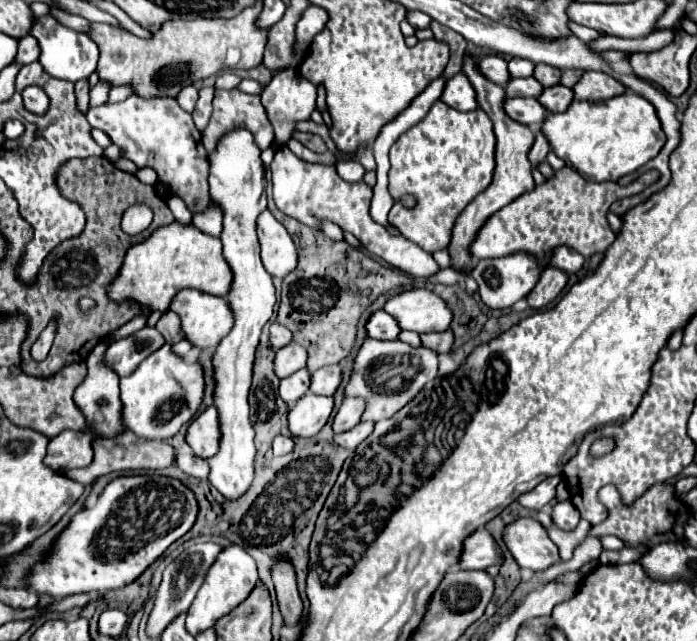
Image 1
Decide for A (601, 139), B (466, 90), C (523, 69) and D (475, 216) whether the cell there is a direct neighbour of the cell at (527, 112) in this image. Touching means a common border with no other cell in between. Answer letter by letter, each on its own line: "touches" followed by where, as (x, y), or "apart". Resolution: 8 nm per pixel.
A: touches (544, 119)
B: apart
C: apart
D: touches (512, 118)

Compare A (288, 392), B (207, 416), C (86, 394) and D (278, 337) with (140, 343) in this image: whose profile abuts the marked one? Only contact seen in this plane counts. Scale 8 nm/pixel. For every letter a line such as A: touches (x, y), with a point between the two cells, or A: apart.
A: apart
B: apart
C: touches (108, 365)
D: apart

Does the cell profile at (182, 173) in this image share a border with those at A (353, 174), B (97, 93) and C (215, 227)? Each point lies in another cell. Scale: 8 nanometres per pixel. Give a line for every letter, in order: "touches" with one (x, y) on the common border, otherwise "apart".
A: apart
B: touches (97, 103)
C: touches (203, 211)

